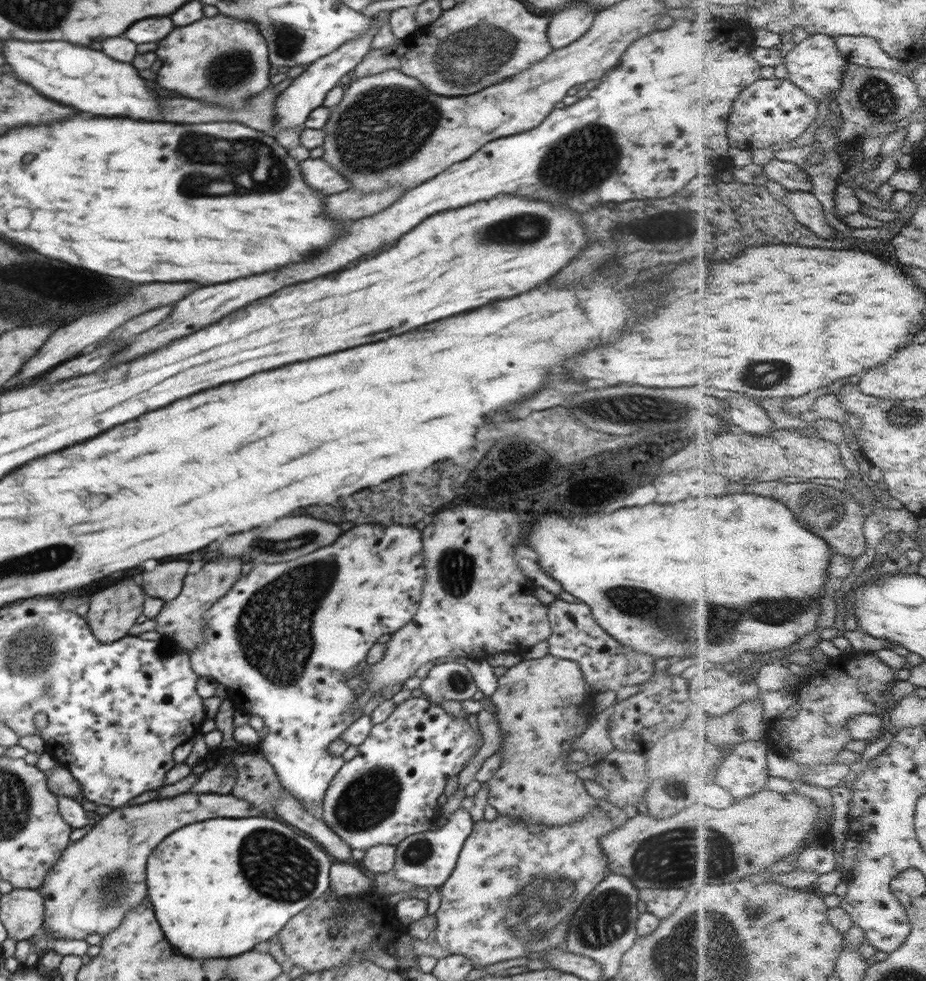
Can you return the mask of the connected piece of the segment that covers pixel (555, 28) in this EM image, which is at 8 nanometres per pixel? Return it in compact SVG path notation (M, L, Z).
M580 2L556 14L549 22L548 40L553 49L559 49L572 44L590 27L598 12L587 2Z

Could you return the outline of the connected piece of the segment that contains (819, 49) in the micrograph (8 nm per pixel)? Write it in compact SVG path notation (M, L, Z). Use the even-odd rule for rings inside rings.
M827 34L809 35L800 44L794 46L786 56L786 60L790 79L818 101L818 106L826 110L828 102L837 100L840 96L845 72L850 62L843 52L840 52L836 37Z

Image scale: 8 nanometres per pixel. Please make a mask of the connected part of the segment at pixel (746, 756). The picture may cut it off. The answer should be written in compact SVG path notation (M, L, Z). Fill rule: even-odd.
M769 740L738 742L730 749L718 782L728 788L732 800L744 800L766 790L770 780Z

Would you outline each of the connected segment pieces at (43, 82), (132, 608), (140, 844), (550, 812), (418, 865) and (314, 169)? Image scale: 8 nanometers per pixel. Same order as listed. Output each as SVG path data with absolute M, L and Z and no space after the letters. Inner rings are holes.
M6 40L2 48L6 64L12 66L18 80L34 86L42 96L60 104L72 106L80 112L98 116L126 116L134 120L160 120L154 90L138 76L132 64L116 62L104 52L80 48L66 42L22 42Z
M122 580L106 590L100 590L98 594L90 596L90 610L85 617L88 626L95 638L102 644L112 644L129 634L130 629L136 624L136 620L143 614L143 605L146 595L140 586L139 580Z
M182 794L166 800L152 800L140 806L124 806L108 814L92 827L80 840L72 841L65 849L58 863L54 865L41 884L40 894L44 897L45 915L43 928L52 933L56 939L86 939L89 934L107 935L114 930L124 918L128 908L134 908L146 896L146 860L154 846L160 844L170 832L192 824L196 820L210 820L216 816L260 816L260 810L240 797L216 794Z
M546 655L544 658L538 658L538 660L523 660L520 663L510 667L505 674L499 676L498 686L496 692L490 697L490 701L494 706L496 706L496 712L494 718L498 720L498 728L502 735L502 745L500 747L502 764L500 768L496 770L496 774L486 782L489 786L489 793L487 796L487 802L491 804L494 808L497 809L498 813L505 815L510 815L514 817L517 821L522 819L527 823L546 823L547 825L565 825L578 819L581 819L584 815L587 815L591 810L594 810L598 807L596 799L591 795L588 795L583 780L576 775L578 764L568 763L566 761L567 756L570 754L570 745L571 743L579 737L582 733L585 732L585 728L588 726L588 723L591 718L596 718L597 713L595 711L594 699L599 693L598 690L594 690L594 693L586 693L586 688L588 684L585 681L585 678L582 674L582 669L579 667L579 664L574 662L574 660L567 660L562 658L557 658L551 655Z
M458 808L439 830L419 832L406 837L395 846L396 864L390 870L391 874L416 886L441 887L456 868L460 851L472 832L473 824L474 820L469 811Z
M322 158L307 159L299 162L301 173L303 174L304 182L321 192L322 194L333 195L342 191L349 190L351 184L349 180L344 178L337 170L334 170Z

